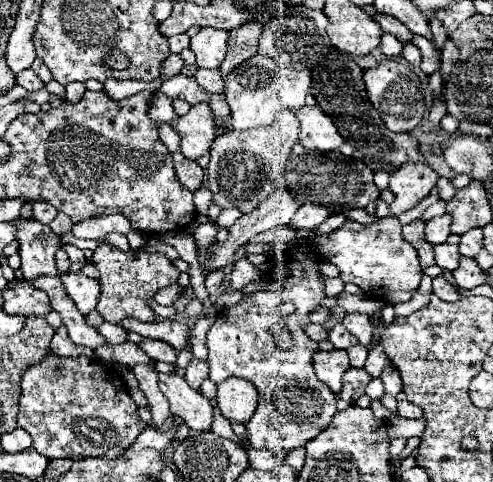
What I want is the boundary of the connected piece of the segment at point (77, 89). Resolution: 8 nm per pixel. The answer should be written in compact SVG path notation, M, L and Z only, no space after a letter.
M69 82L69 84L65 86L65 90L67 90L65 98L67 98L69 102L77 102L77 100L83 96L83 92L85 92L85 84L83 84L83 82Z

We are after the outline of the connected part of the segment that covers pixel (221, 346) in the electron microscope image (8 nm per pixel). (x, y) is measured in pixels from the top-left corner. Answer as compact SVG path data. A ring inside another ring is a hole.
M297 246L273 256L269 260L269 278L283 286L283 290L273 292L269 304L255 304L255 294L249 294L217 316L207 334L207 364L209 378L215 384L237 376L249 380L257 388L259 406L247 422L249 444L253 448L269 448L287 454L313 440L327 428L337 412L335 394L315 376L311 364L315 352L319 352L319 344L305 334L305 326L311 322L311 310L319 308L327 294L325 276L319 270L319 256L315 256L311 246ZM275 324L289 324L291 348L283 350L277 344L271 332Z

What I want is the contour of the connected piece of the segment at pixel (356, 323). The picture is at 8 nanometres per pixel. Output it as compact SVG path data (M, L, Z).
M347 314L343 320L343 326L359 340L359 344L363 344L365 348L371 346L373 342L373 328L371 328L371 320L367 314Z

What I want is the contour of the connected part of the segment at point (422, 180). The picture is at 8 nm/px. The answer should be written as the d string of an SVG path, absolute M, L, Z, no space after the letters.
M423 162L403 164L403 168L399 168L399 172L393 172L389 180L389 190L395 194L395 202L389 206L391 214L399 216L401 212L409 210L431 192L437 180L439 174Z

